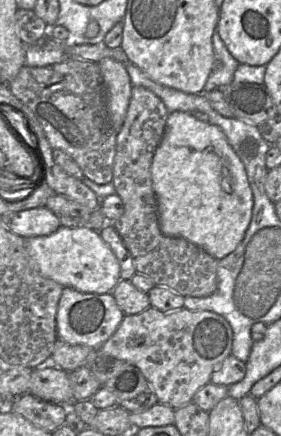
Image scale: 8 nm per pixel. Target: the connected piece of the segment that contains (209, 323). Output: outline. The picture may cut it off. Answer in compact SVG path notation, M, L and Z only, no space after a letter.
M149 307L136 315L124 315L113 335L99 347L70 345L57 339L50 357L51 364L66 372L72 372L86 365L87 357L94 348L115 359L137 367L155 393L158 403L176 410L192 402L195 393L210 382L215 366L231 354L233 332L230 324L220 315L210 311L190 311L185 308L162 312Z

